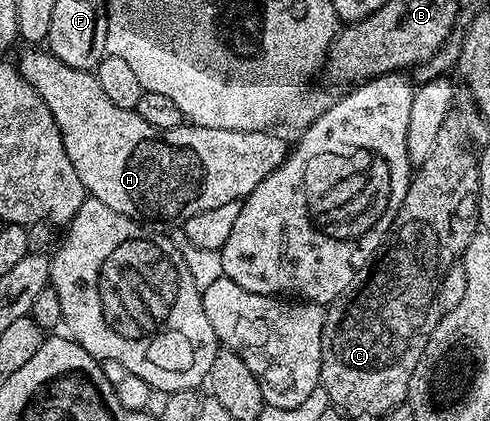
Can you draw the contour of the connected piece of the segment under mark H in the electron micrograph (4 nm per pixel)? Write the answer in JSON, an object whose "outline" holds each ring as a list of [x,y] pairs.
{"outline":[[[28,47],[25,50],[18,60],[20,74],[50,107],[54,123],[58,123],[66,155],[70,155],[70,163],[74,163],[74,171],[78,171],[78,179],[82,179],[85,190],[106,203],[106,207],[114,207],[114,211],[137,221],[139,225],[172,231],[183,227],[186,219],[190,219],[190,215],[198,215],[198,211],[210,211],[210,207],[222,207],[222,203],[240,201],[248,197],[250,191],[254,191],[254,187],[266,179],[266,175],[277,169],[290,152],[289,146],[284,146],[283,139],[275,137],[272,131],[243,133],[191,123],[173,129],[150,127],[150,123],[146,123],[146,119],[138,116],[134,109],[117,107],[102,92],[95,72],[66,67],[62,59],[44,47]]]}

